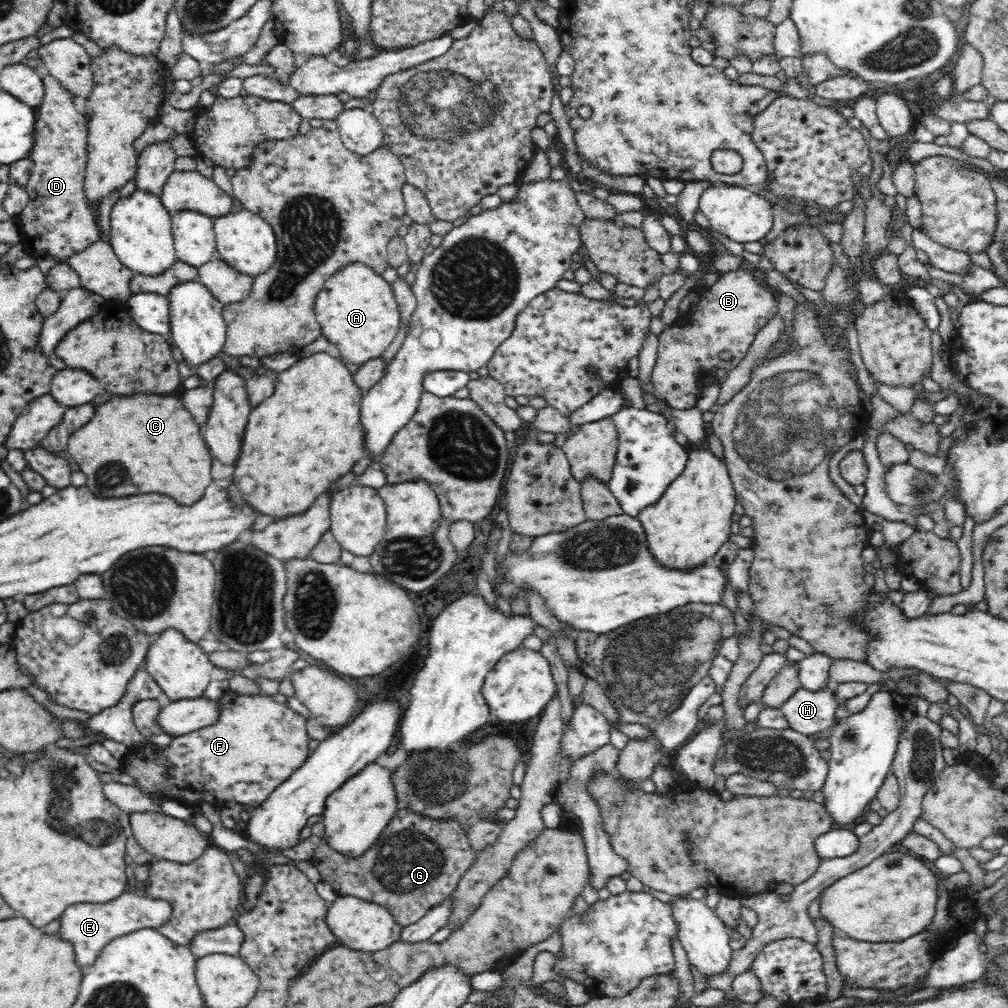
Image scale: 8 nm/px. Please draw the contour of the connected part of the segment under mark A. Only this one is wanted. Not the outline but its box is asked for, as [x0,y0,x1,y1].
[314,262,401,365]

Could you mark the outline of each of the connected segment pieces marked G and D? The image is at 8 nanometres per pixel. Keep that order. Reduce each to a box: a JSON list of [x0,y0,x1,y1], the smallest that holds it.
[[310,808,476,926],[15,71,101,263]]

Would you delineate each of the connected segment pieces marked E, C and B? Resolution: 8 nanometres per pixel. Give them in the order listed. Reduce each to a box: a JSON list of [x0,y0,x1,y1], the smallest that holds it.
[[58,892,172,968],[65,393,212,506],[651,268,776,410]]

